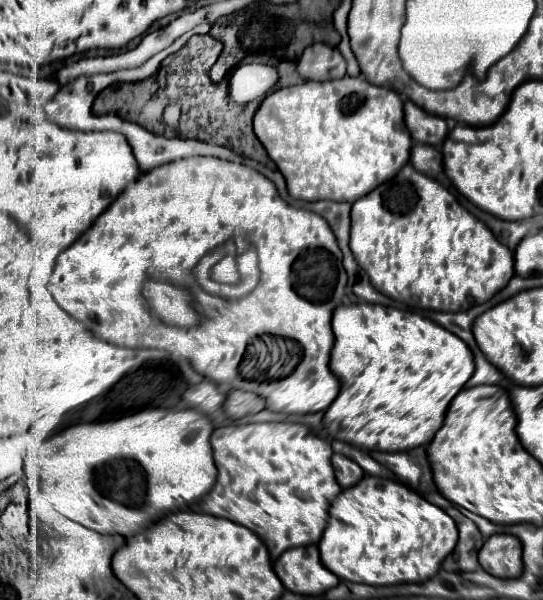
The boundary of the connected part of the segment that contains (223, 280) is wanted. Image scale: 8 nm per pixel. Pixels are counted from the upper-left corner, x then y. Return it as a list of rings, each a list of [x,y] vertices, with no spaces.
[[[234,252],[226,254],[226,256],[220,260],[220,266],[216,266],[216,270],[212,270],[212,280],[220,282],[220,284],[234,284],[234,282],[236,282],[234,258],[236,258]]]

